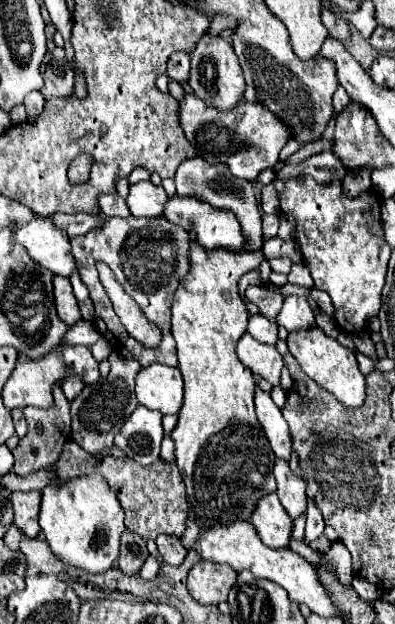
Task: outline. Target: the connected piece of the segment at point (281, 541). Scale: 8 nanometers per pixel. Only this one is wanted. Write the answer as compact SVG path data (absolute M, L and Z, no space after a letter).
M267 494L255 504L251 524L255 526L259 538L269 548L287 548L293 520L281 506L277 494Z

